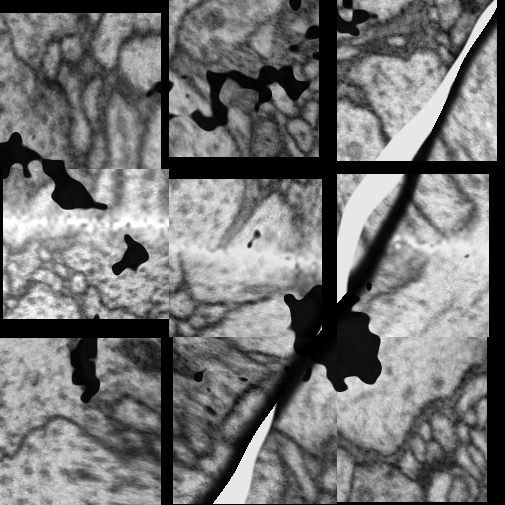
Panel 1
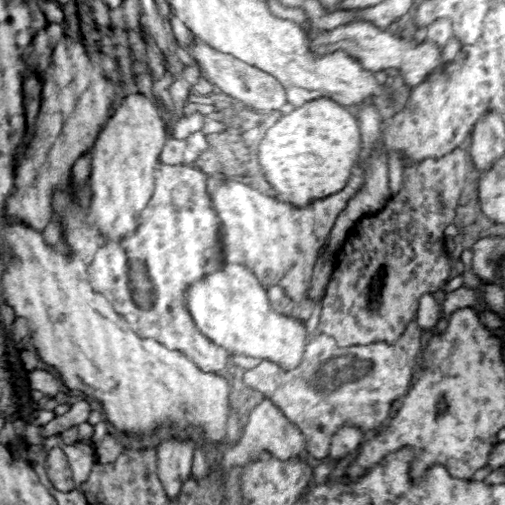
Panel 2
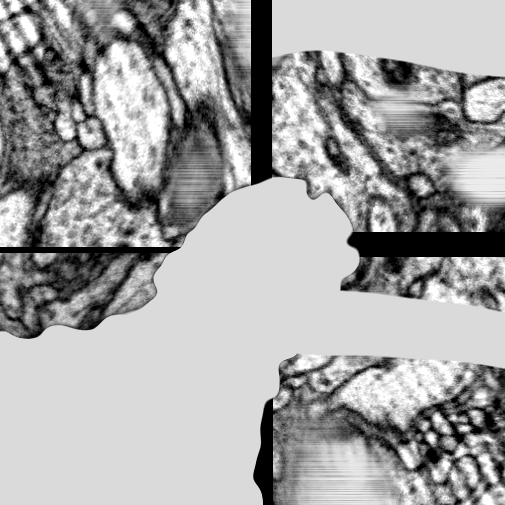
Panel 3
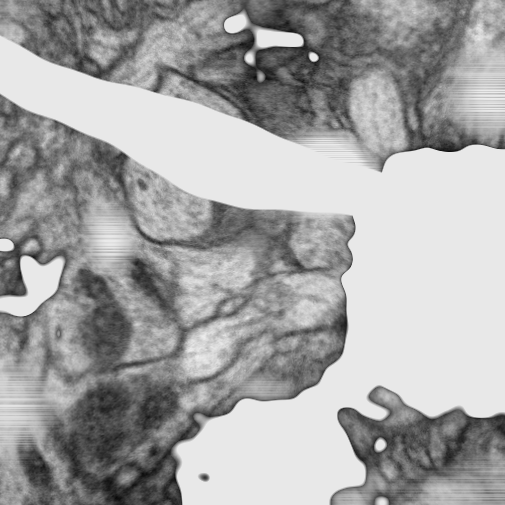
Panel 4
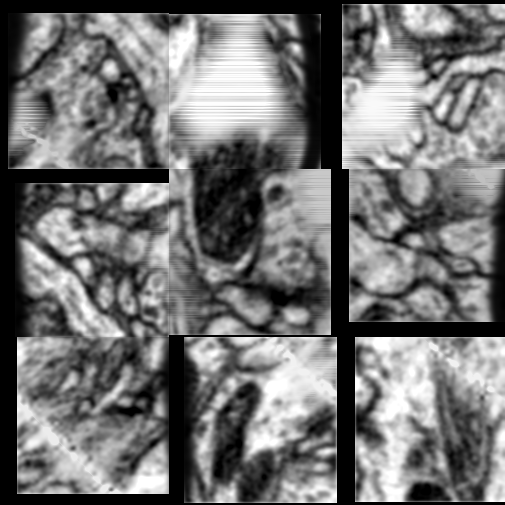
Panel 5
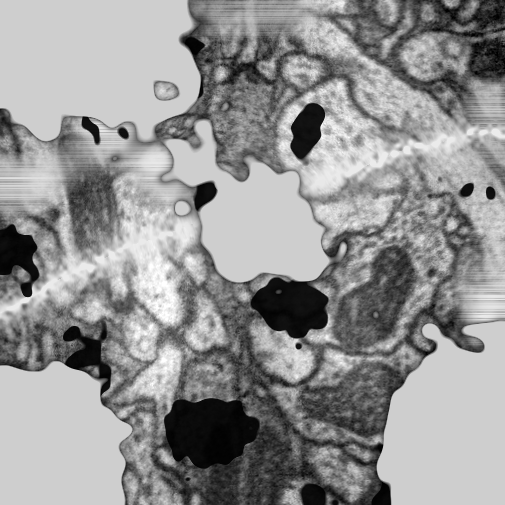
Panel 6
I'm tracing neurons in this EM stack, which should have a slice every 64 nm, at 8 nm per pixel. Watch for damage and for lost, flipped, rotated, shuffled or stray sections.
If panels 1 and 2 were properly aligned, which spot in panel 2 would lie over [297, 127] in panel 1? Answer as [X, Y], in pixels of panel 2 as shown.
[183, 142]

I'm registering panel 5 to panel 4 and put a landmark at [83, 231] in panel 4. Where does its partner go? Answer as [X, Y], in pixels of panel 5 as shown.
[54, 49]

